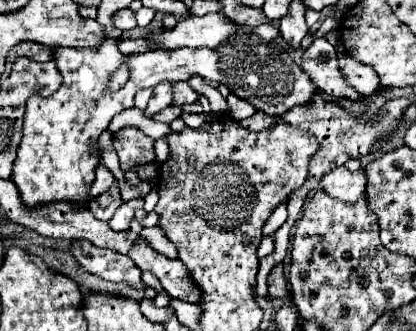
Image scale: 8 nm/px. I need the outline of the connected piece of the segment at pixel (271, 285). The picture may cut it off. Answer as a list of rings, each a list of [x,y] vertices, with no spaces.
[[[278,263],[272,273],[268,275],[268,295],[276,301],[276,305],[284,305],[288,303],[290,297],[290,289],[288,289],[288,281],[284,277],[284,265]]]

